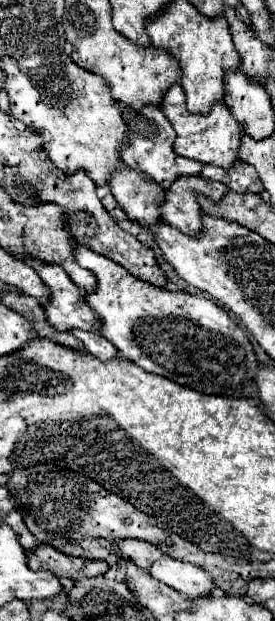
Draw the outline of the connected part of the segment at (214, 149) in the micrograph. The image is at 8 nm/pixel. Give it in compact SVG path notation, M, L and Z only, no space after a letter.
M172 84L166 90L160 108L162 108L164 116L170 120L172 128L176 130L176 142L174 142L176 154L180 154L184 158L198 160L202 164L214 164L214 166L222 166L222 168L228 168L234 164L236 154L238 154L242 128L234 120L234 116L230 114L228 106L222 100L216 102L206 116L204 114L190 114L184 104L184 90L180 88L180 84Z

